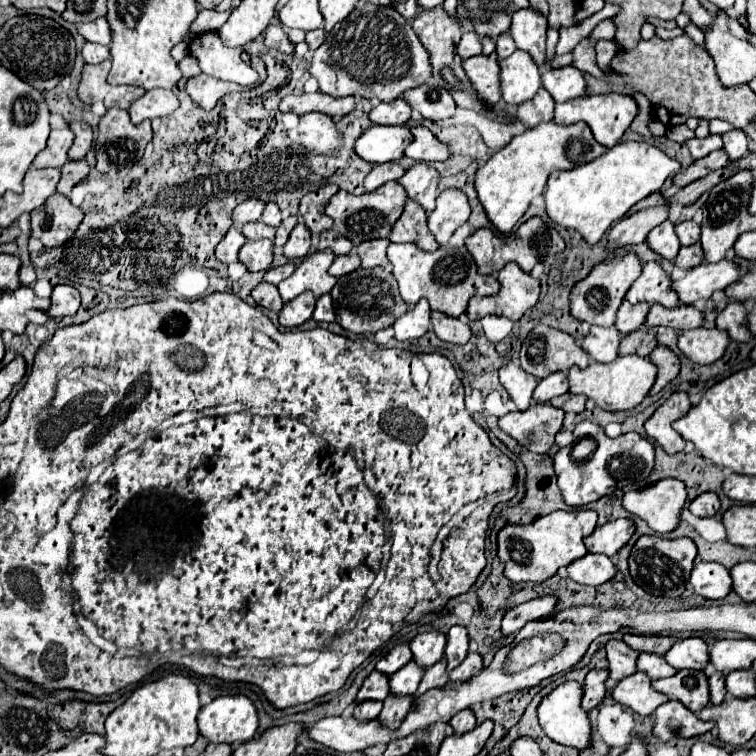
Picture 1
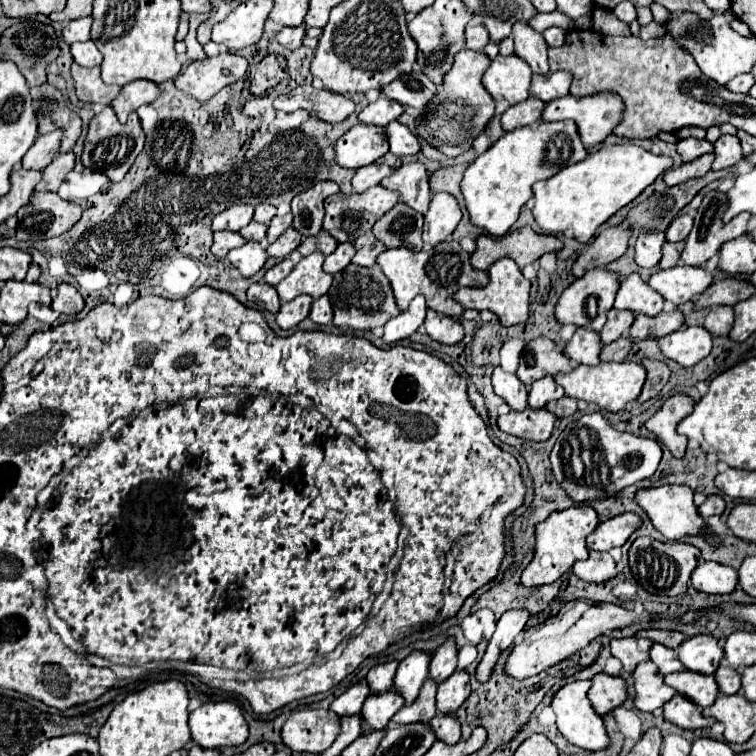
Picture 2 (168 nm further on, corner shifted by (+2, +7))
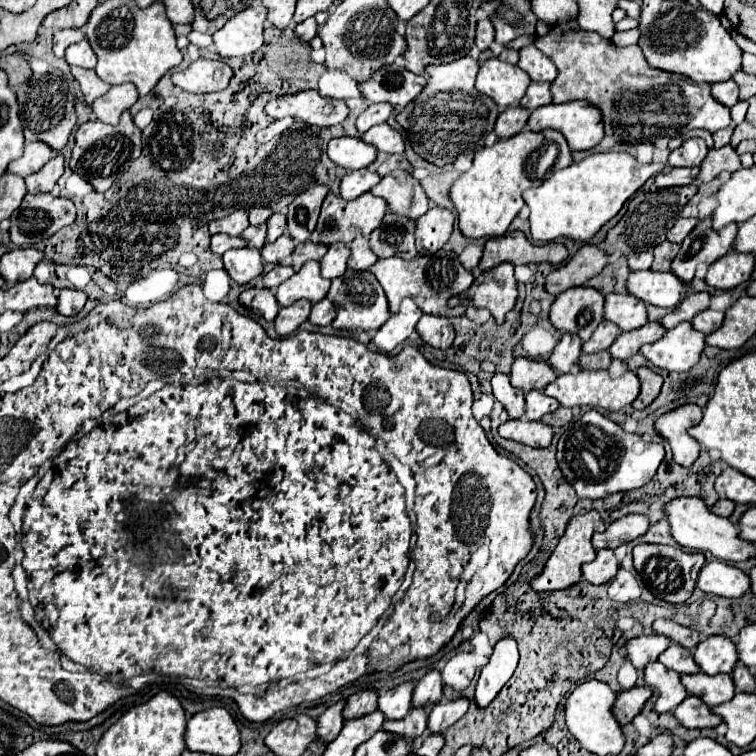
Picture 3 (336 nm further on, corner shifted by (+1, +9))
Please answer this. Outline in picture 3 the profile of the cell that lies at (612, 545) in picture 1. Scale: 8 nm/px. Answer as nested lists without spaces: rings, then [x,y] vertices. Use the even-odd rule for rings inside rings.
[[[625,515],[611,523],[603,533],[593,535],[595,549],[617,549],[649,531],[649,519],[645,515]]]

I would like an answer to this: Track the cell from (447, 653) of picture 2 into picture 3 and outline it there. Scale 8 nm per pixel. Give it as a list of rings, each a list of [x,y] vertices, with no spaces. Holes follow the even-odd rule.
[[[429,671],[413,689],[413,701],[411,707],[423,707],[431,709],[435,703],[439,703],[443,697],[443,683],[439,671]]]

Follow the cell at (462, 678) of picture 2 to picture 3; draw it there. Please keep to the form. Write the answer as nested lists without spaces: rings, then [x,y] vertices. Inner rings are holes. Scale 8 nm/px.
[[[455,699],[455,701],[441,701],[437,707],[431,709],[427,717],[427,731],[429,733],[445,733],[447,727],[451,727],[455,721],[459,721],[469,707],[467,699]]]

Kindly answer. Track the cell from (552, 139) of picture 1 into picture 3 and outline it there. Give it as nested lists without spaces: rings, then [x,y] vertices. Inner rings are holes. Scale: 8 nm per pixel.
[[[547,129],[541,133],[521,131],[505,141],[497,141],[493,147],[485,147],[477,151],[473,157],[471,169],[465,171],[449,189],[449,199],[457,211],[461,233],[469,239],[505,235],[507,227],[517,217],[519,209],[525,205],[521,199],[521,193],[529,187],[537,187],[539,181],[545,181],[551,173],[571,163],[573,163],[573,157],[571,157],[569,145],[565,143],[563,135],[553,129]],[[551,145],[557,147],[557,155],[553,163],[549,163],[545,171],[537,171],[541,157],[547,153]]]

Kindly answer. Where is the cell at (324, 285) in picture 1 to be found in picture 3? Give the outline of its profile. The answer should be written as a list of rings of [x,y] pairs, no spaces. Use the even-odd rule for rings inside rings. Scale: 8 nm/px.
[[[307,261],[293,277],[289,277],[277,287],[275,297],[281,307],[293,305],[299,299],[309,299],[311,303],[317,303],[327,295],[329,285],[331,281],[323,279],[319,273],[319,263]]]

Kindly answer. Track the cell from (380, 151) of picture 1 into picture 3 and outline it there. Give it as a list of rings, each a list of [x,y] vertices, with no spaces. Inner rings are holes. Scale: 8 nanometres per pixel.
[[[339,137],[331,139],[327,147],[329,159],[345,169],[365,169],[377,157],[377,149],[361,143],[359,137]]]

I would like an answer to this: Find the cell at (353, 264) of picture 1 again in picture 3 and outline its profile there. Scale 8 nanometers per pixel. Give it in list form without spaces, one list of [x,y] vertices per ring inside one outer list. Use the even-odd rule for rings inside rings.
[[[345,243],[331,245],[325,253],[325,257],[321,259],[321,275],[325,279],[341,277],[347,269],[347,259],[349,259],[349,247]]]

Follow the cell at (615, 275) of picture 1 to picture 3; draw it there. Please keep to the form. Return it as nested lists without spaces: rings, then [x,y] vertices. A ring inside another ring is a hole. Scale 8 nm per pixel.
[[[573,287],[555,297],[549,319],[557,331],[573,333],[587,341],[603,321],[603,295],[591,287]]]

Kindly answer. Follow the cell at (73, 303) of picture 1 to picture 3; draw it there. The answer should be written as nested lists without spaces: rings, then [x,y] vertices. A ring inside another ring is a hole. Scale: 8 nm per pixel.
[[[61,289],[59,291],[59,303],[57,303],[57,311],[61,315],[77,315],[83,305],[87,301],[87,295],[79,289]]]

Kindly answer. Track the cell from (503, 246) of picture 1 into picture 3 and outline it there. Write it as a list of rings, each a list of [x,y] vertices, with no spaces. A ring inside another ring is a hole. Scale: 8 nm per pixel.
[[[513,231],[511,235],[495,237],[485,243],[485,251],[479,263],[481,271],[489,271],[499,263],[513,263],[513,265],[529,265],[529,263],[551,263],[559,265],[567,259],[567,249],[561,243],[545,243],[545,245],[531,245],[521,231]]]

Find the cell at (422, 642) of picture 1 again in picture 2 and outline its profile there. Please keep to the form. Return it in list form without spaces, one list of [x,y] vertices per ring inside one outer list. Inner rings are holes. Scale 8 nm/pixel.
[[[414,649],[404,661],[400,661],[400,667],[394,677],[394,689],[400,689],[400,693],[404,693],[406,703],[412,703],[416,699],[420,685],[428,677],[430,659],[432,659],[432,653]]]

